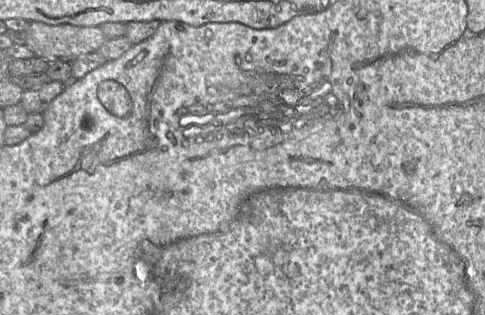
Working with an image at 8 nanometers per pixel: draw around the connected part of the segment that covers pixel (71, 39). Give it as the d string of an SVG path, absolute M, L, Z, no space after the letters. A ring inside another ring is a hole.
M32 21L26 30L26 45L48 63L73 62L97 51L107 40L99 26L51 25Z

